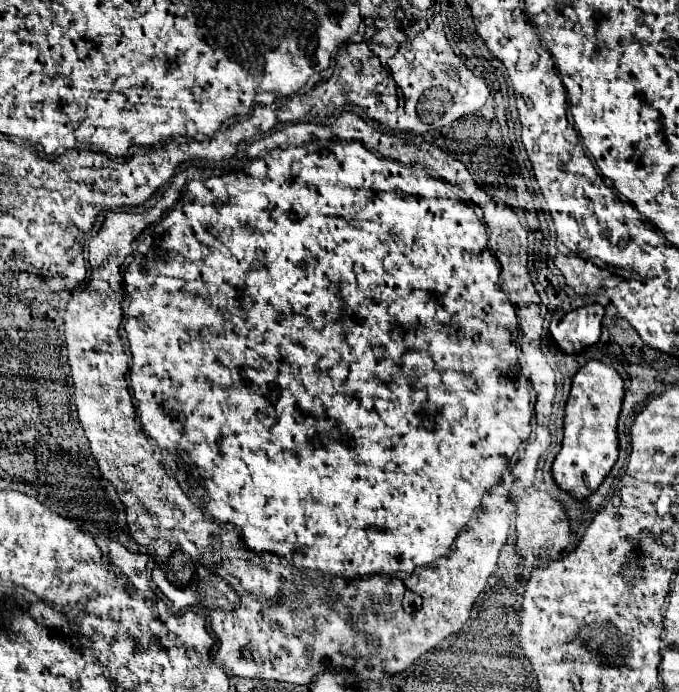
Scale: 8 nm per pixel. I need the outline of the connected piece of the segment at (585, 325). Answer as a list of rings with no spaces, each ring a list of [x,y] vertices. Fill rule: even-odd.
[[[594,303],[566,313],[556,327],[552,327],[552,339],[562,353],[576,355],[582,349],[594,345],[600,339],[600,321],[604,307]]]

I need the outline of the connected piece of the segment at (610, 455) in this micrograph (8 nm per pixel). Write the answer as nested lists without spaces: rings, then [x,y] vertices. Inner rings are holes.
[[[588,361],[574,375],[572,391],[566,403],[564,443],[552,465],[552,477],[556,485],[574,499],[588,499],[602,485],[602,481],[618,459],[616,423],[622,399],[624,385],[620,375],[612,367],[600,361]]]

